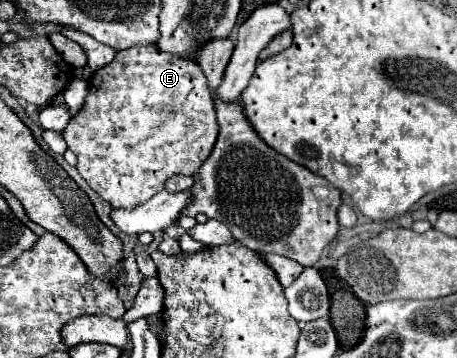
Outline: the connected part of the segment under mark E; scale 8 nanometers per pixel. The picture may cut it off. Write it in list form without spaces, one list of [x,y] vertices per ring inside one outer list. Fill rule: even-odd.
[[[137,45],[137,47],[129,47],[125,51],[119,51],[115,61],[107,67],[103,67],[101,71],[97,71],[91,81],[89,81],[89,95],[87,95],[87,101],[85,101],[85,107],[83,111],[73,117],[67,127],[61,131],[67,147],[77,155],[79,163],[77,163],[77,171],[81,173],[81,177],[89,183],[89,187],[99,195],[103,197],[111,207],[129,207],[129,205],[139,205],[141,201],[147,201],[149,197],[153,197],[155,193],[163,191],[163,185],[165,181],[171,177],[171,175],[193,175],[197,173],[197,169],[203,165],[203,161],[209,157],[209,153],[213,151],[213,145],[217,141],[217,133],[219,133],[219,125],[217,125],[217,119],[215,119],[215,103],[209,95],[209,89],[207,89],[207,81],[205,81],[205,75],[199,67],[197,61],[185,61],[181,57],[173,57],[169,53],[161,53],[159,49],[147,45]]]

